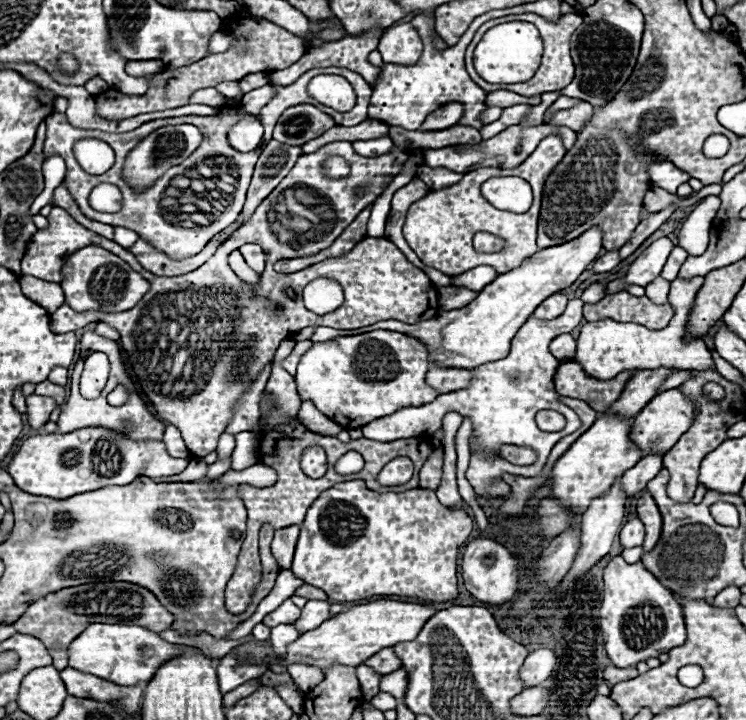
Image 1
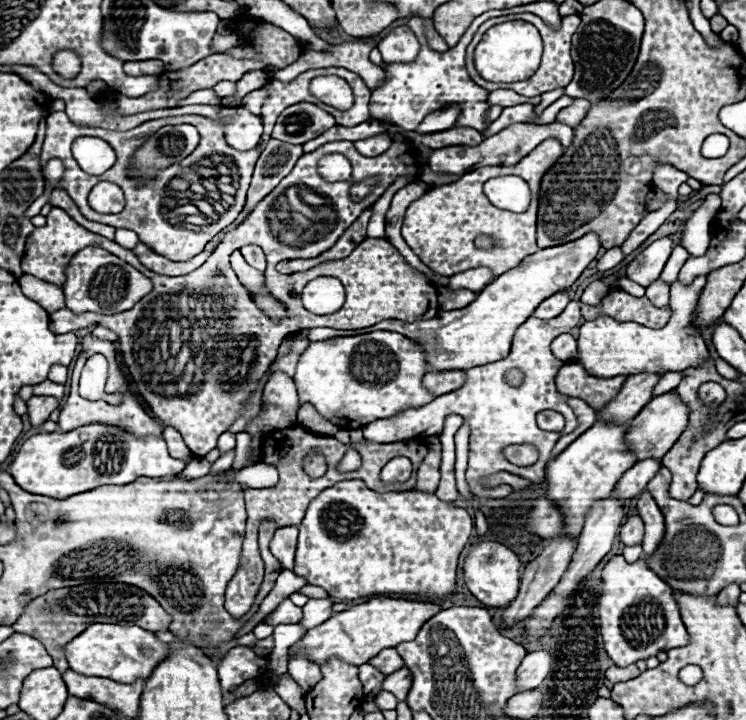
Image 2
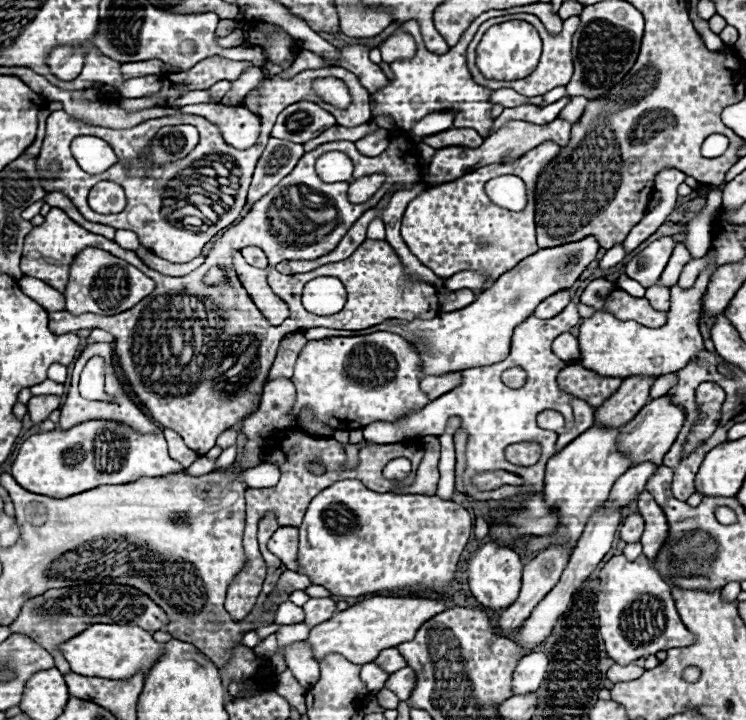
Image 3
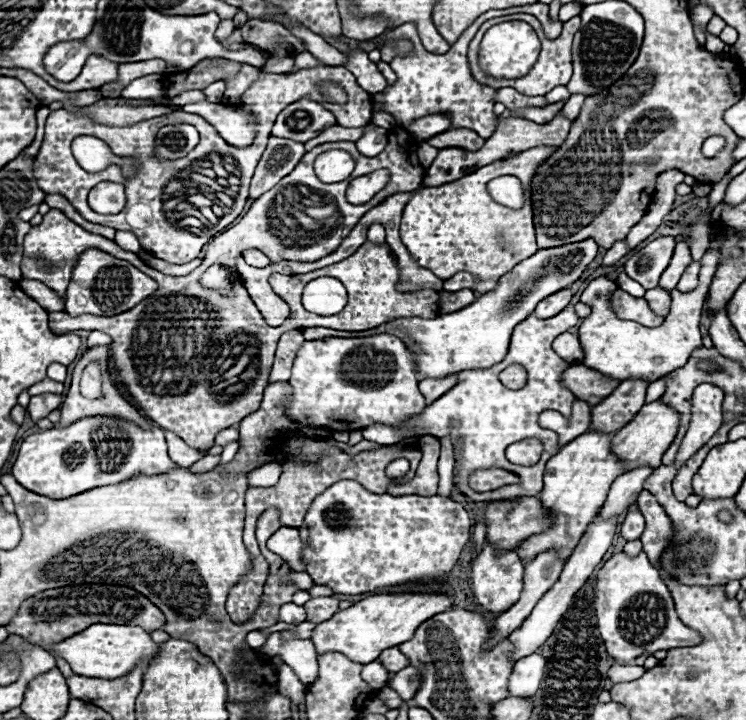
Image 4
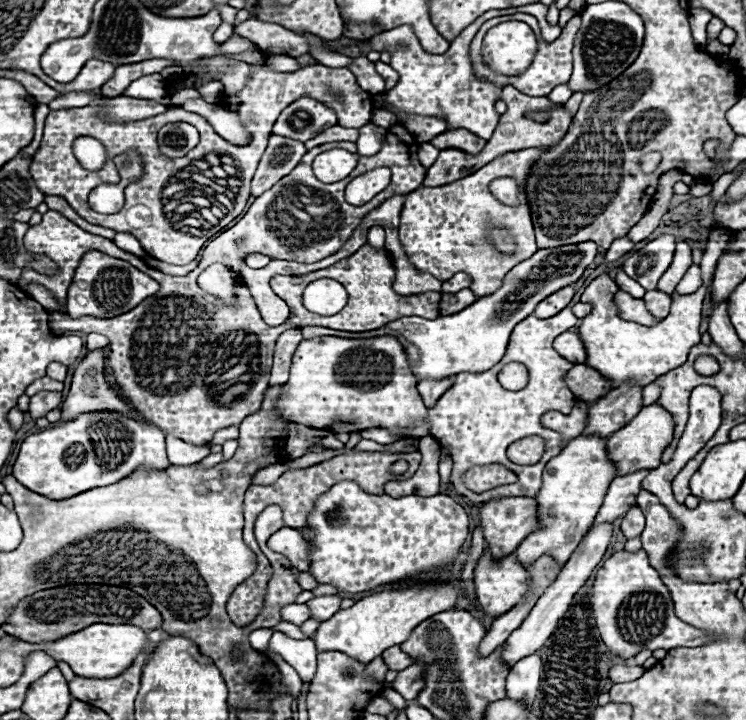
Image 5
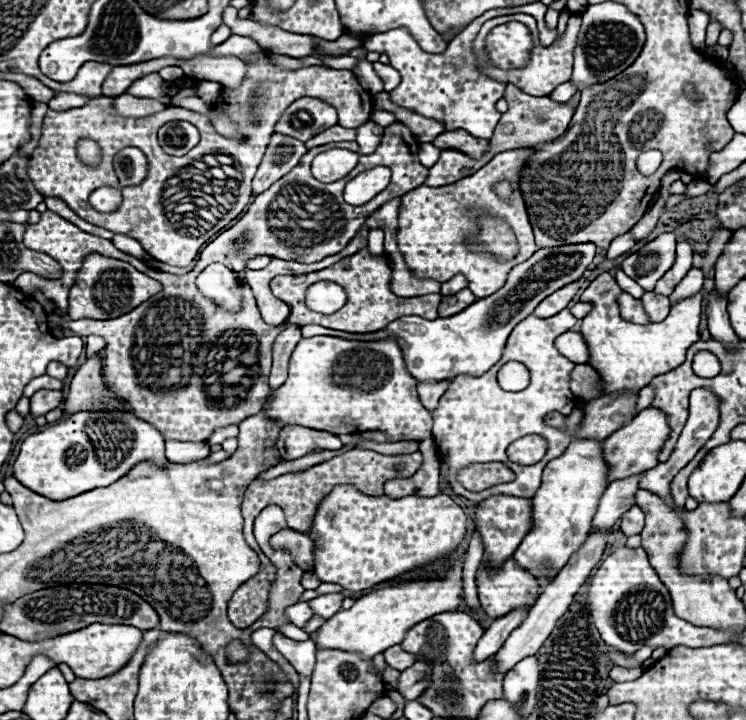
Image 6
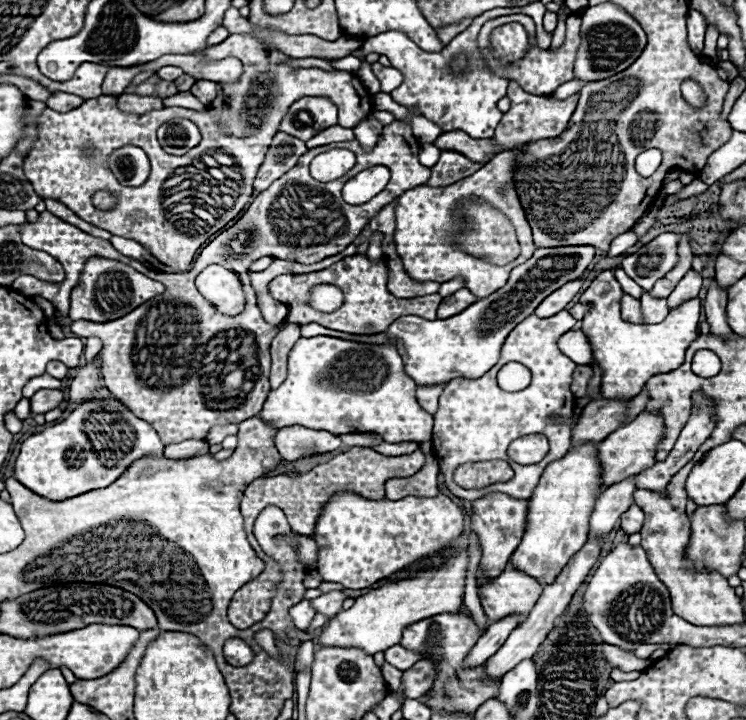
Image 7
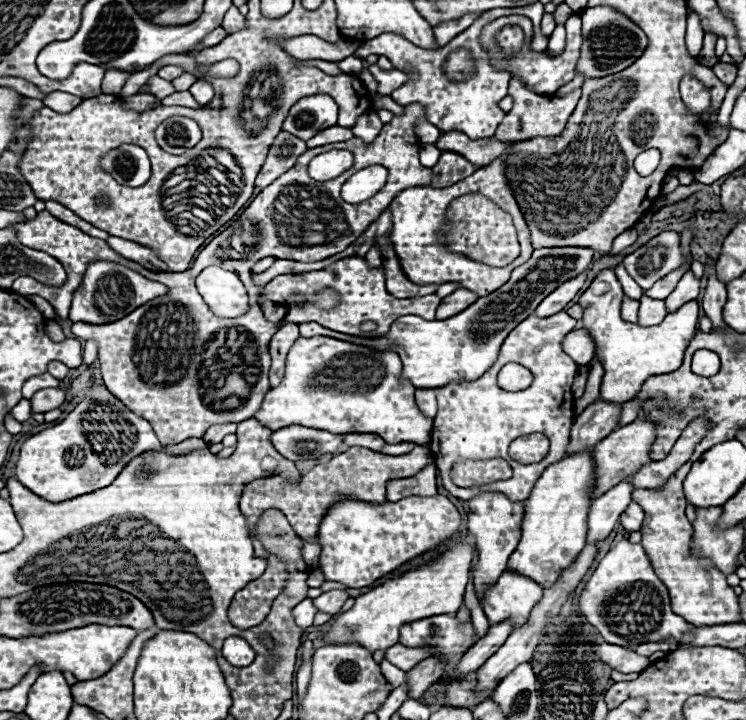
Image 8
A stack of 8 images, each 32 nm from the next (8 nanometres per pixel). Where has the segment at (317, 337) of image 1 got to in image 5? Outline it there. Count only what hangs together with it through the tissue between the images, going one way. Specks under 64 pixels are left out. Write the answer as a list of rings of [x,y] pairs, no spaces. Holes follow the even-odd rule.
[[[308,326],[308,328],[302,328],[302,334],[304,334],[306,340],[318,338],[318,336],[334,336],[330,328],[322,328],[322,326]]]

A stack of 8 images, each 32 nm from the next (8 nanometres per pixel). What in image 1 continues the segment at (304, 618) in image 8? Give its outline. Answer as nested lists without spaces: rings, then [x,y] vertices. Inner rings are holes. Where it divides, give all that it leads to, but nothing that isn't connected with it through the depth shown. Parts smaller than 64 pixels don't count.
[[[288,598],[288,600],[282,602],[274,612],[266,614],[264,620],[262,620],[262,624],[270,626],[270,628],[272,628],[272,626],[278,626],[278,624],[292,624],[294,620],[298,620],[298,616],[300,616],[300,608],[294,606],[294,602]]]

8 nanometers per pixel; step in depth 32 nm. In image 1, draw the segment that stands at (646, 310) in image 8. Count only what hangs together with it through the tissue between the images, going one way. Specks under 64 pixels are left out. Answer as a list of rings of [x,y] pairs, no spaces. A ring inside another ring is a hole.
[[[658,276],[646,286],[646,296],[650,300],[654,300],[656,304],[664,304],[668,300],[668,288],[670,288],[670,282],[666,282]]]

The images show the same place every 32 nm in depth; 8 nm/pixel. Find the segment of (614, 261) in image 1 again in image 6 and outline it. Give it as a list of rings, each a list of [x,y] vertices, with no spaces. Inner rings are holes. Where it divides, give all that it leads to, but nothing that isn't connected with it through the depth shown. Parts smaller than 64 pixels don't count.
[[[632,234],[618,236],[616,240],[612,240],[612,244],[610,244],[610,248],[608,248],[606,258],[608,258],[608,260],[614,260],[614,258],[618,258],[618,256],[626,254],[632,246],[634,246],[634,238],[632,238]]]

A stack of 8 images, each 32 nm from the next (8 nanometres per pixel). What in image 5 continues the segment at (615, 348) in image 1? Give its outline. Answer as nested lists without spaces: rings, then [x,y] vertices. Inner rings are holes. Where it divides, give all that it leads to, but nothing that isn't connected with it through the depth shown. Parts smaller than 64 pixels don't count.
[[[716,228],[710,232],[708,248],[700,262],[702,286],[694,294],[686,294],[686,296],[676,296],[676,292],[674,292],[672,294],[672,310],[660,324],[656,324],[656,328],[620,320],[618,312],[614,308],[614,294],[620,290],[618,284],[608,274],[602,274],[596,280],[592,280],[582,294],[582,302],[592,306],[592,312],[580,324],[580,338],[586,348],[586,364],[590,368],[598,370],[608,380],[612,380],[616,384],[616,388],[622,386],[624,382],[650,384],[658,376],[682,366],[688,358],[690,348],[700,342],[698,324],[700,324],[702,298],[708,292],[708,284],[712,282],[718,258],[722,256],[722,248],[726,248],[728,238],[730,238],[730,232],[726,228]]]

